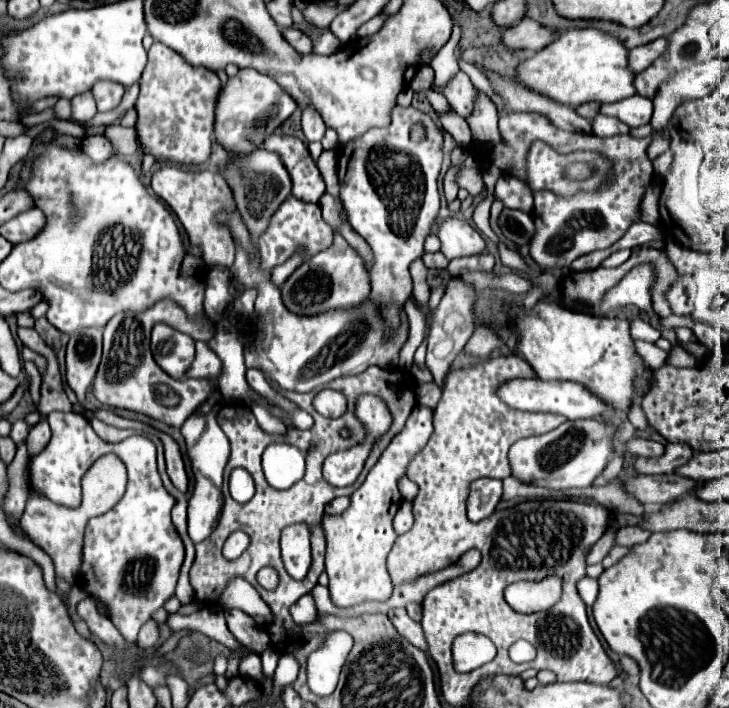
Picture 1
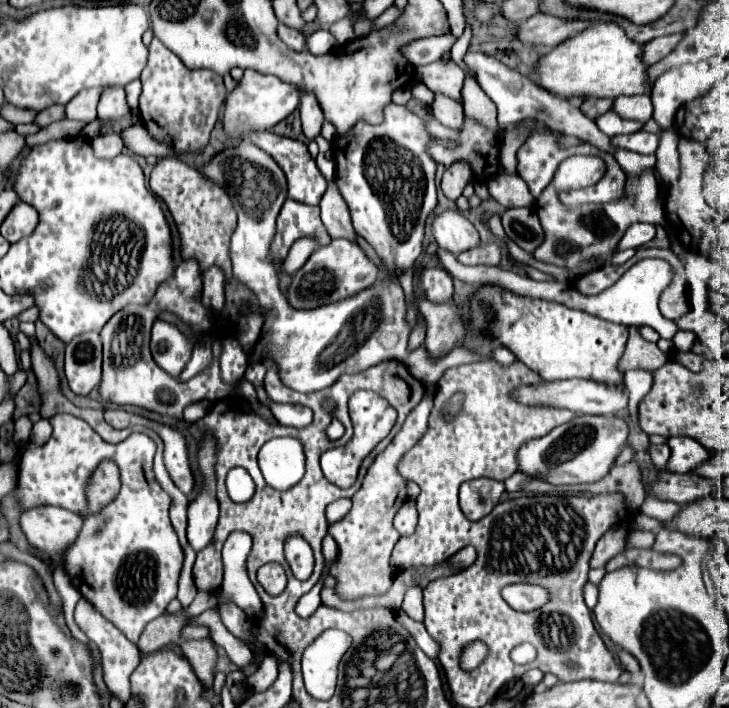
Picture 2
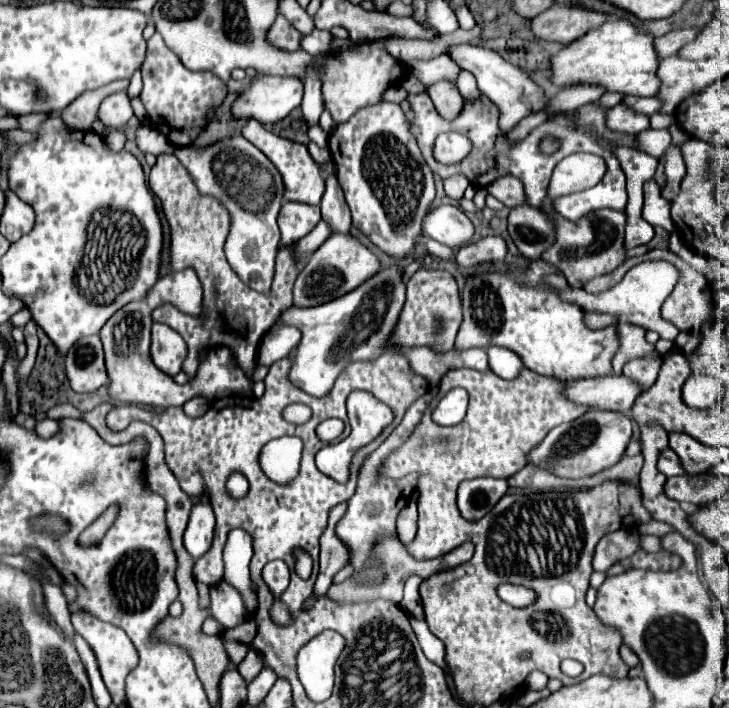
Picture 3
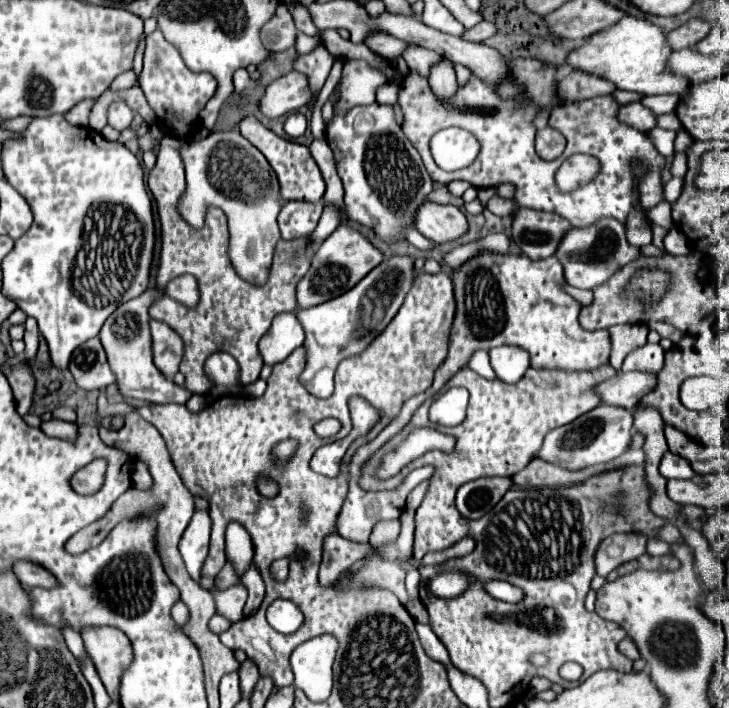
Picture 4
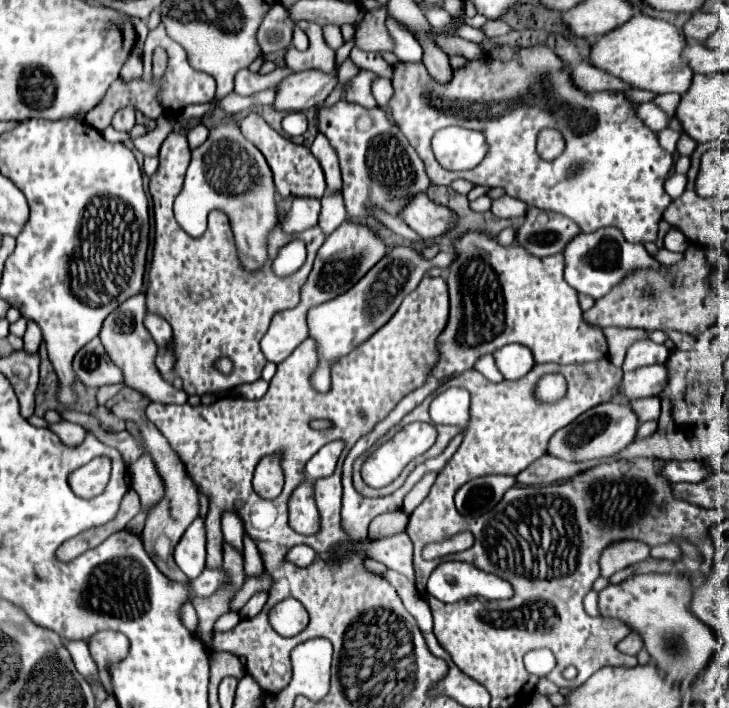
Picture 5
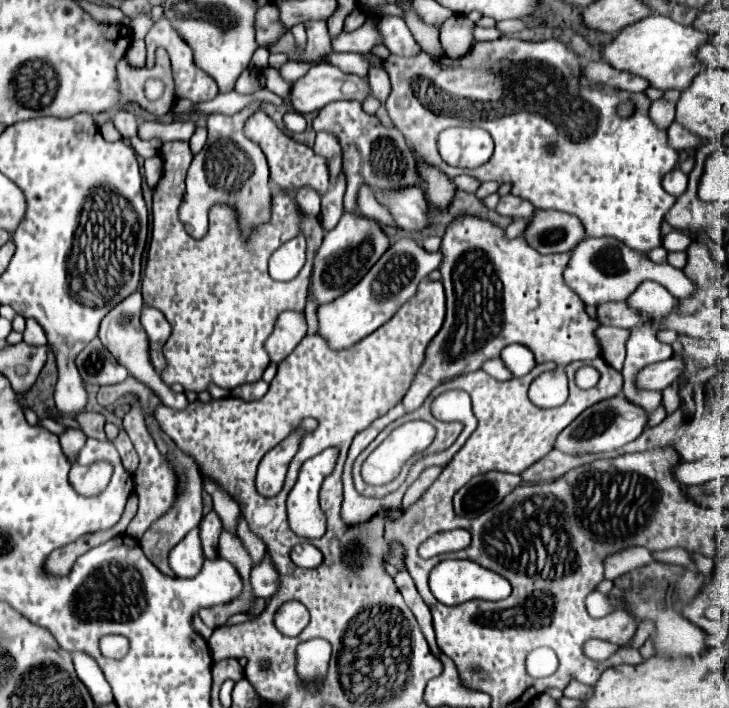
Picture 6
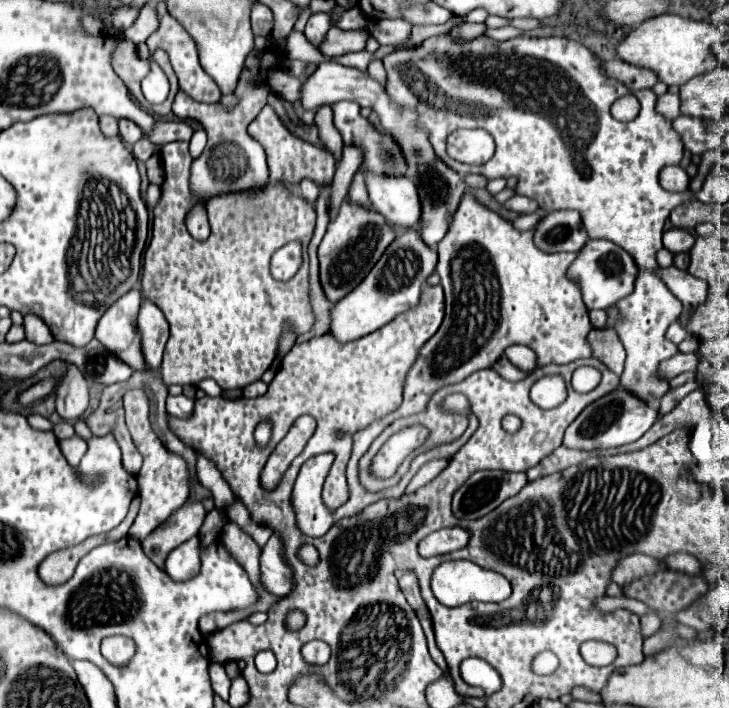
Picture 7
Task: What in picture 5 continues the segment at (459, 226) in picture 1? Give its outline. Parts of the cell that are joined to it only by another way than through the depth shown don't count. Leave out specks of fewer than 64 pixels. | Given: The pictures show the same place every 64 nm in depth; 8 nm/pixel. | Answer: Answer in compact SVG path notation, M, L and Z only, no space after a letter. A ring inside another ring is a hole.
M426 194L414 196L408 202L408 206L402 212L402 220L412 230L416 230L424 240L438 238L438 236L450 232L458 224L456 212L452 212L446 206L434 204L432 200L428 200Z

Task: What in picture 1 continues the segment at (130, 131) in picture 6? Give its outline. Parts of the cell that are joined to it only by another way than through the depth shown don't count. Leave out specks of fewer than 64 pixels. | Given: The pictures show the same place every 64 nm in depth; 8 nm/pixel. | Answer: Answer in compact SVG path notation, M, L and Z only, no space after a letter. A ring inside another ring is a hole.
M98 80L90 92L94 94L94 100L98 104L98 110L100 112L106 112L106 110L112 110L120 104L122 96L124 96L124 86L118 84L118 82L110 82L110 80Z

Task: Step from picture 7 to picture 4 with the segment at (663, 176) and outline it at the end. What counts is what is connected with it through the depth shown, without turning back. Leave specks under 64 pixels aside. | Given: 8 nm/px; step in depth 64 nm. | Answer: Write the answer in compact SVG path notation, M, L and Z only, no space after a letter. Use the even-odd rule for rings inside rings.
M672 178L670 182L666 182L666 186L664 186L664 198L668 200L668 202L676 202L676 198L680 196L680 192L682 192L682 180L680 178Z

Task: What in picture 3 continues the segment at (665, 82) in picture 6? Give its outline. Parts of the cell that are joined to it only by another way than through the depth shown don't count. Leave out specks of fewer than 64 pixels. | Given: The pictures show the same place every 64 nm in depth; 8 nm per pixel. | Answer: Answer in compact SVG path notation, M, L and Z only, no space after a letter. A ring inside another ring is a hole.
M612 18L600 28L586 32L578 40L564 46L550 58L550 82L558 88L576 84L596 84L606 92L618 92L628 96L656 96L660 80L656 76L658 58L654 50L654 36L640 32L630 22Z

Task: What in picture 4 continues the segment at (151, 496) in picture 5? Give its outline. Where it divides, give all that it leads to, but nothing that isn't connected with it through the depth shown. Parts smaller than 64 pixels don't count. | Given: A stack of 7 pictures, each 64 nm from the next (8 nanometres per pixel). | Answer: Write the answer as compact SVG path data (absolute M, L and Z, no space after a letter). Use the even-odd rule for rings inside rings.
M136 462L134 464L134 474L132 474L132 480L134 480L134 488L140 488L140 490L146 490L152 486L152 478L150 478L150 472L146 468L144 462Z

